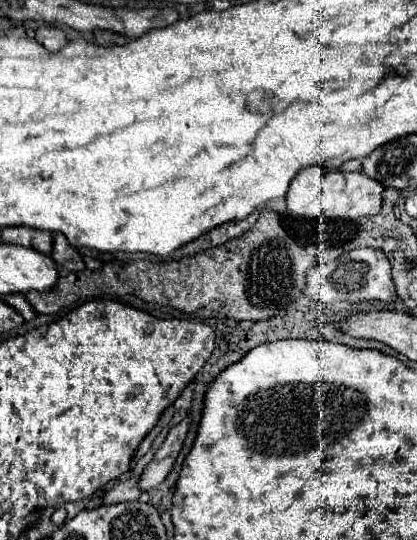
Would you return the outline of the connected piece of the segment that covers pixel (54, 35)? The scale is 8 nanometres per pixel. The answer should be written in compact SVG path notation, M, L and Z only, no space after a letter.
M42 25L36 29L36 41L50 53L62 49L66 45L66 35L62 29L58 27L52 27L52 25Z

